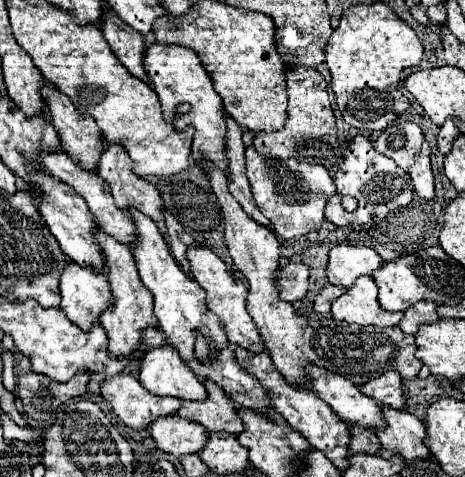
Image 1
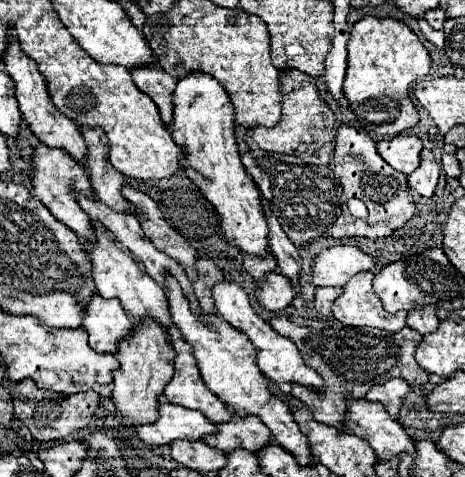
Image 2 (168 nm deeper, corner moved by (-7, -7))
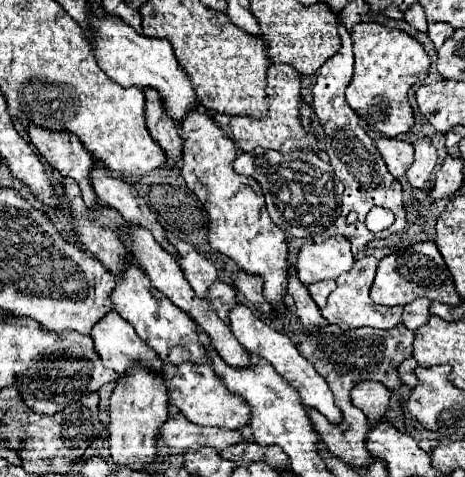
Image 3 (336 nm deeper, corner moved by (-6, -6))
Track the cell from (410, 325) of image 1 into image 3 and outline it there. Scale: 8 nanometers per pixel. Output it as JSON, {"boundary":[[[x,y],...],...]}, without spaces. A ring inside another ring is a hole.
{"boundary":[[[416,298],[414,302],[404,306],[404,314],[402,314],[402,324],[408,330],[418,330],[420,326],[424,326],[430,320],[430,300],[426,298]]]}

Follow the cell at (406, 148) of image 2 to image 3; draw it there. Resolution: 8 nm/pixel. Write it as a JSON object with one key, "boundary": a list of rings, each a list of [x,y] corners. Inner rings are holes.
{"boundary":[[[380,138],[376,142],[376,148],[382,154],[390,174],[394,174],[394,178],[402,178],[406,170],[412,166],[414,148],[410,142],[402,142],[396,138]]]}

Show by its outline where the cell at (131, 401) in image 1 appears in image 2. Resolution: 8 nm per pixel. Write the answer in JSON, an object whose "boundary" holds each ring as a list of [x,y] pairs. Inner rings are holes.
{"boundary":[[[161,403],[159,413],[161,417],[157,423],[135,427],[139,439],[149,445],[169,445],[175,439],[199,441],[205,435],[215,433],[215,425],[207,421],[207,417],[203,417],[203,413],[199,411],[191,411],[171,403]]]}

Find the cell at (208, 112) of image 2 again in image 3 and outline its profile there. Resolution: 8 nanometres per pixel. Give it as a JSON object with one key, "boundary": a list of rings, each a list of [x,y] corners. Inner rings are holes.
{"boundary":[[[200,106],[188,110],[178,128],[180,138],[184,142],[182,176],[194,176],[198,180],[200,190],[192,192],[198,196],[198,200],[208,212],[210,246],[230,256],[242,270],[262,276],[264,296],[274,306],[278,306],[286,294],[286,270],[290,266],[288,246],[284,240],[284,232],[268,216],[260,184],[250,176],[240,176],[234,172],[234,142],[226,138],[222,128],[216,126],[216,120],[208,110]]]}

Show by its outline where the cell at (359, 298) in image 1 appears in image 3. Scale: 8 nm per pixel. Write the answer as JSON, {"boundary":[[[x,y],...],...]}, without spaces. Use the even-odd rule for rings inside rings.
{"boundary":[[[364,256],[364,258],[358,258],[352,266],[350,272],[344,272],[342,276],[336,278],[336,290],[328,296],[328,304],[322,308],[322,316],[330,322],[330,324],[336,324],[344,330],[350,330],[350,328],[360,328],[360,326],[372,326],[372,328],[382,328],[382,330],[388,330],[388,328],[394,328],[396,324],[400,324],[400,316],[402,316],[402,308],[400,306],[394,306],[394,308],[386,308],[386,306],[378,306],[374,304],[374,300],[370,298],[370,284],[374,280],[374,274],[376,274],[376,266],[378,266],[378,260],[374,256]]]}

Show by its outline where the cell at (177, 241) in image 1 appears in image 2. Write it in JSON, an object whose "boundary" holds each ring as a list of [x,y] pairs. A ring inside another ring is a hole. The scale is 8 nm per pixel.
{"boundary":[[[199,255],[197,261],[197,281],[193,283],[195,295],[201,303],[201,309],[205,313],[215,313],[215,305],[213,305],[213,295],[211,295],[211,287],[219,281],[223,281],[223,273],[215,267],[215,263],[207,257],[207,255]]]}

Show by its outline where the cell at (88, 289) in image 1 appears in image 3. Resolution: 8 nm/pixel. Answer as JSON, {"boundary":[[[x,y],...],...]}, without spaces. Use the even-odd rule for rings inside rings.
{"boundary":[[[116,310],[108,312],[90,332],[94,348],[102,358],[102,364],[118,374],[124,374],[132,360],[140,362],[146,368],[164,374],[162,360],[148,344],[136,334],[134,326],[128,324]]]}

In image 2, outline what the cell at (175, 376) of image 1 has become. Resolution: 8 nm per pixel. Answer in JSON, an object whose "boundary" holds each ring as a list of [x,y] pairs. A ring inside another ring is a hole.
{"boundary":[[[181,353],[175,357],[175,375],[167,383],[163,395],[173,405],[201,411],[215,425],[225,423],[225,419],[231,417],[231,409],[205,387],[191,353]]]}

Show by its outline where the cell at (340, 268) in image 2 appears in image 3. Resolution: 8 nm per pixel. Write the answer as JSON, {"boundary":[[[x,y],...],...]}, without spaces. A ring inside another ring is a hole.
{"boundary":[[[338,236],[328,238],[322,244],[304,244],[296,260],[298,278],[306,286],[320,280],[336,280],[352,266],[354,256],[350,252],[350,242]]]}

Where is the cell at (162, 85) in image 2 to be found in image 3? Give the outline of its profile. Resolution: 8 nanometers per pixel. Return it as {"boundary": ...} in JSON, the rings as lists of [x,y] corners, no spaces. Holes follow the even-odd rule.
{"boundary":[[[144,88],[142,90],[146,96],[146,126],[150,130],[150,136],[160,142],[162,150],[168,156],[166,166],[170,168],[174,162],[180,160],[182,154],[182,140],[176,128],[176,122],[166,114],[166,106],[154,88]]]}

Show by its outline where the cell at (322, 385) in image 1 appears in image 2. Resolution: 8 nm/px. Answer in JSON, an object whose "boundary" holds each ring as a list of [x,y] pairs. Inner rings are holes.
{"boundary":[[[367,399],[347,401],[347,431],[367,441],[379,459],[393,459],[401,453],[415,455],[415,443],[407,431],[389,417],[383,405]]]}

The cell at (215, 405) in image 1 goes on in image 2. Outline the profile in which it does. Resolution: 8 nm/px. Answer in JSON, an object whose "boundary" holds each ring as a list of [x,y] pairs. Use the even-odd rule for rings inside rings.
{"boundary":[[[233,413],[227,423],[221,423],[217,427],[219,427],[219,433],[207,435],[203,441],[225,453],[231,453],[239,447],[251,453],[257,453],[269,443],[273,443],[271,431],[259,421],[259,417],[253,417],[253,415],[239,417],[237,413]]]}

